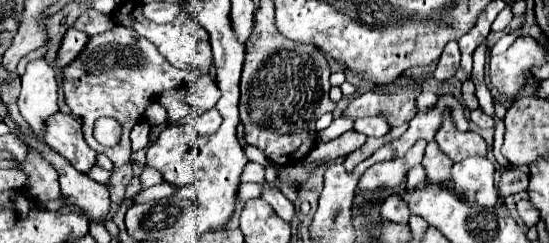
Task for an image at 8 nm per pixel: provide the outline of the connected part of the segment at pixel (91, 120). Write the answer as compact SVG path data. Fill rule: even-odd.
M114 27L100 35L92 35L80 55L62 69L62 89L64 101L70 107L72 115L82 121L84 138L90 148L97 153L104 153L114 161L114 167L122 167L130 161L130 131L136 123L144 121L144 111L158 101L160 93L166 89L176 89L182 85L196 83L202 73L196 69L176 69L166 57L154 49L144 37L126 27ZM98 117L114 117L122 123L122 139L116 147L104 147L94 139L92 129Z

